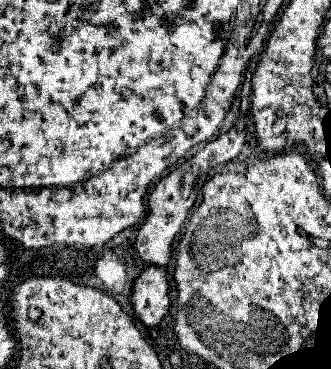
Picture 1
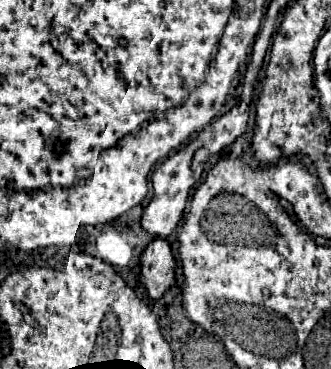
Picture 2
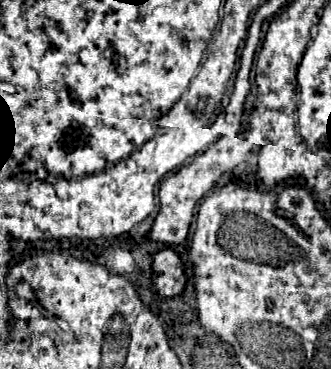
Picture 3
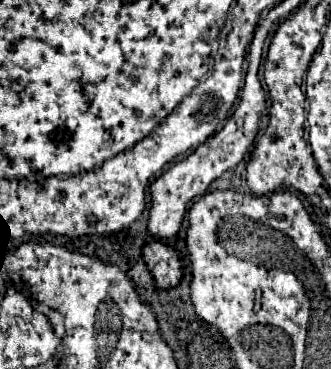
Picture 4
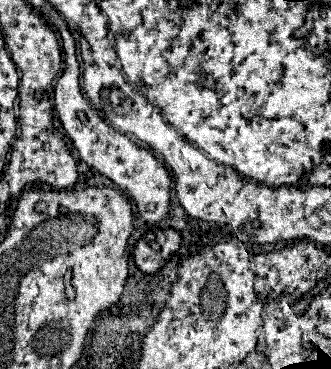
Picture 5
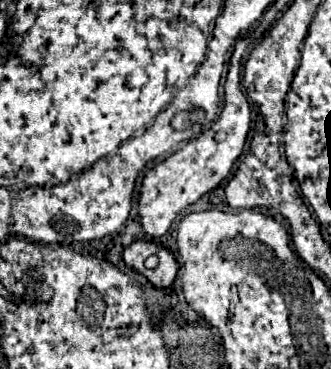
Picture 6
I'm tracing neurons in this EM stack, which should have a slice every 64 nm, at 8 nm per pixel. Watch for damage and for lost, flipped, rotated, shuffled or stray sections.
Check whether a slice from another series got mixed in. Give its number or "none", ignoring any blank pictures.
none

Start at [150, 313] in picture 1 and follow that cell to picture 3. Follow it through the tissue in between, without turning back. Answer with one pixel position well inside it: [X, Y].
[169, 274]

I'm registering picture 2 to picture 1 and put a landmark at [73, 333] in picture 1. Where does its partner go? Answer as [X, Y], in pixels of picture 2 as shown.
[75, 311]

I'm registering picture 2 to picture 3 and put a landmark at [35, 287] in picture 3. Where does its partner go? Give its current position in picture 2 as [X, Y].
[22, 296]

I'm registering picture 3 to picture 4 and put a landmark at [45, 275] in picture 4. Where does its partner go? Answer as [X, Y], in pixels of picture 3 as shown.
[55, 277]

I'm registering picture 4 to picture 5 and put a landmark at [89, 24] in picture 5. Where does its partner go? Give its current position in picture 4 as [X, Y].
[249, 15]

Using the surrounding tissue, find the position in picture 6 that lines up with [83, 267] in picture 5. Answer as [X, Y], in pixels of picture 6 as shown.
[221, 285]

